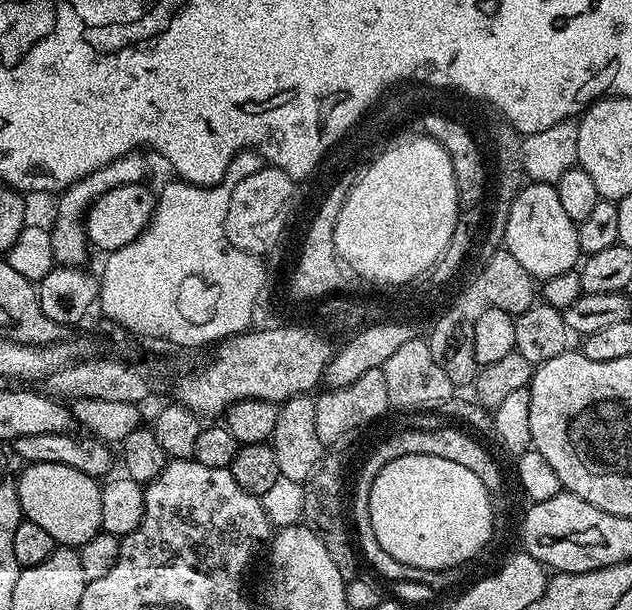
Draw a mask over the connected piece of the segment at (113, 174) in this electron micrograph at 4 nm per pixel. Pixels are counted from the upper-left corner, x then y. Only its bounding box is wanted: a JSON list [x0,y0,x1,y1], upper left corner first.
[49,153,147,269]

